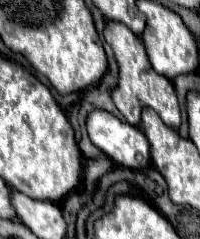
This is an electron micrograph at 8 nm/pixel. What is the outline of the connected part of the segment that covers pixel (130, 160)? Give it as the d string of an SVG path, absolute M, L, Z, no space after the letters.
M95 109L87 115L85 127L91 143L117 165L133 171L149 165L149 141L139 127L119 121L115 115L101 109Z

